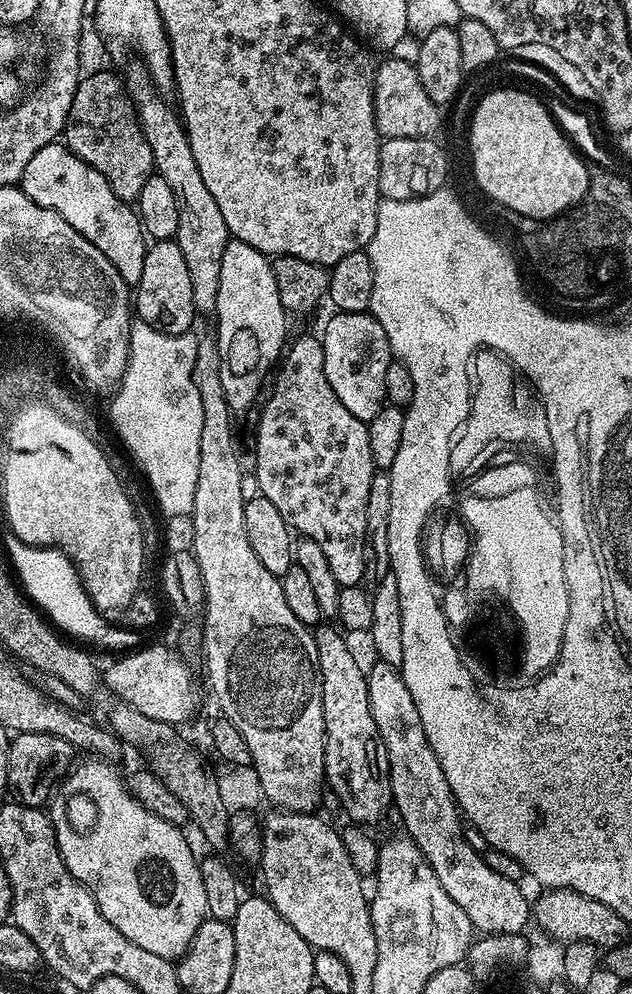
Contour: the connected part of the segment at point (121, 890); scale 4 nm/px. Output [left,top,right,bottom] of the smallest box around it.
[50,758,208,962]

